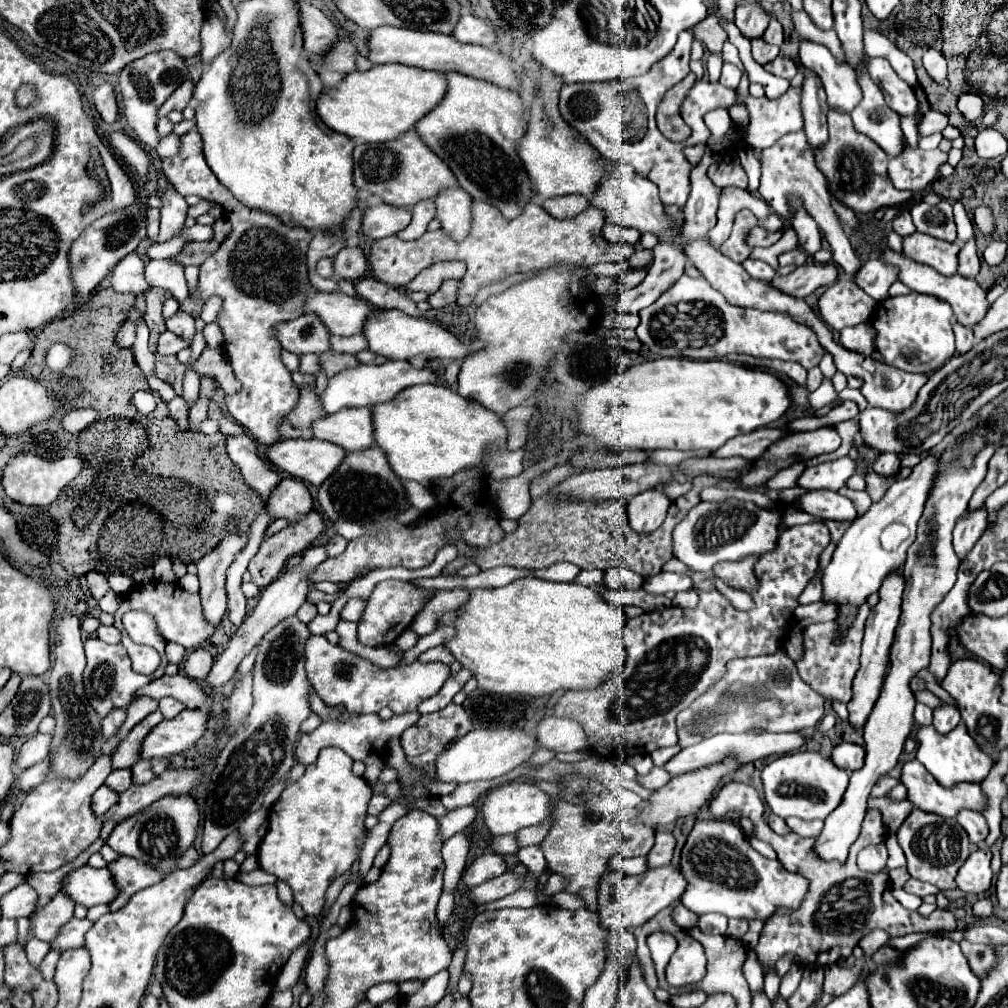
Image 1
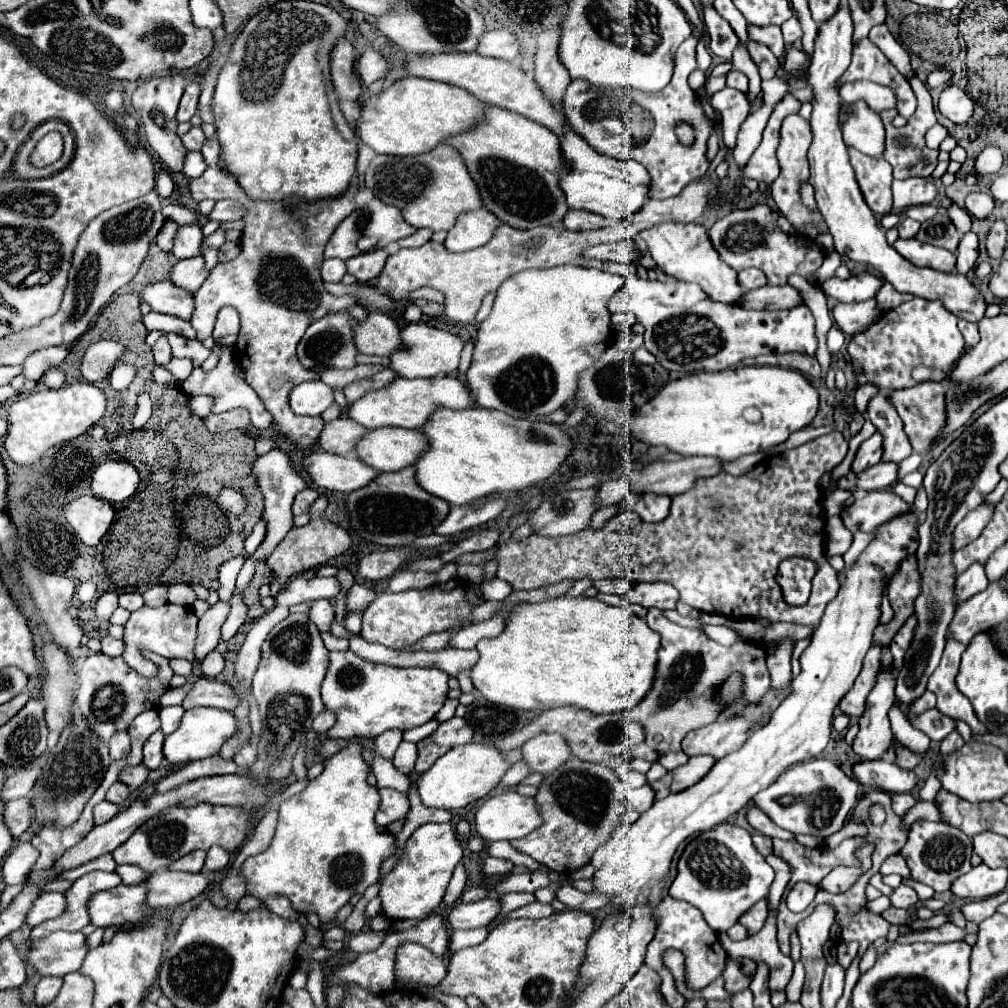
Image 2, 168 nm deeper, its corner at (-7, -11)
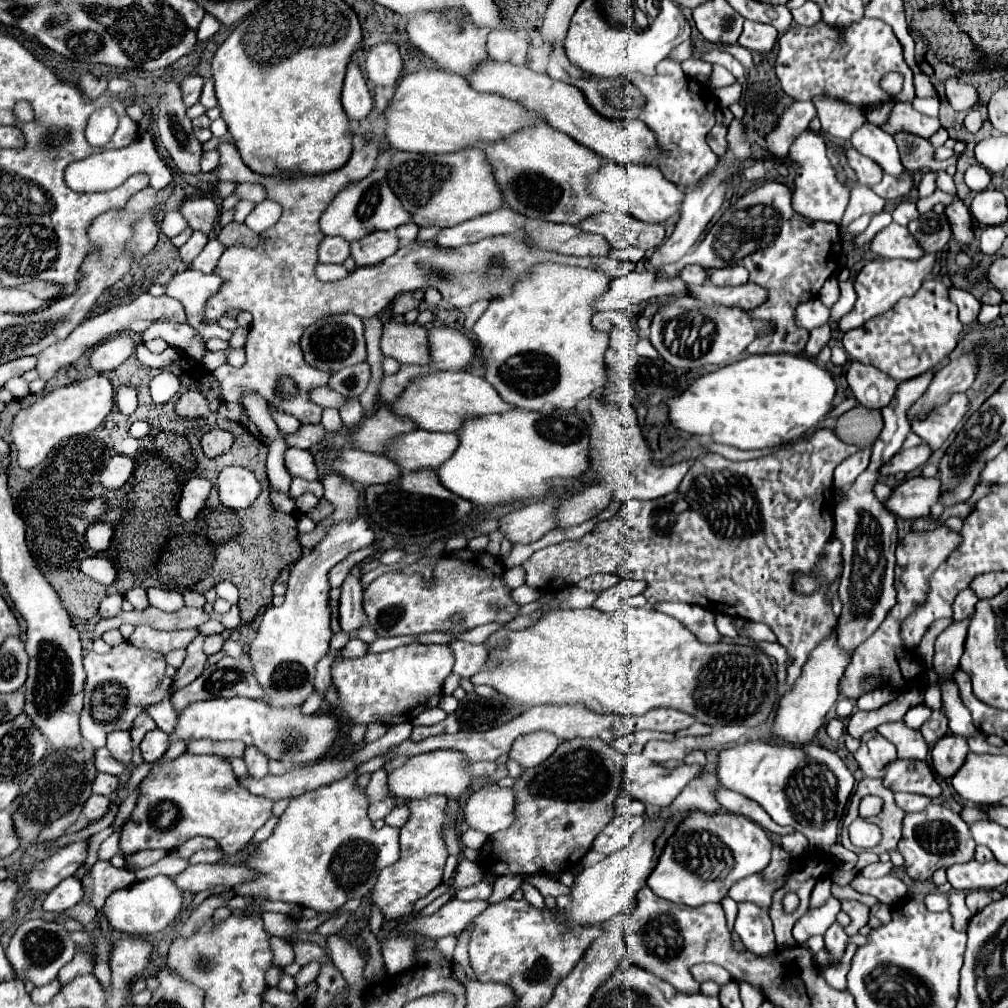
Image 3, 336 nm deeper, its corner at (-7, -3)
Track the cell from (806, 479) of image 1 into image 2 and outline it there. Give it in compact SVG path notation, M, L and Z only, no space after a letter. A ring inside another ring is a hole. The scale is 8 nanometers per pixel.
M878 463L874 467L868 467L862 473L848 473L844 479L840 479L840 489L848 491L880 491L888 489L898 481L898 465L896 463Z

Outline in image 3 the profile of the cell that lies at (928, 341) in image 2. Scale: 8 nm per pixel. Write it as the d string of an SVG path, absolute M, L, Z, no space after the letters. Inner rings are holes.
M934 277L926 279L912 297L900 299L886 313L846 331L842 345L858 363L872 365L896 381L908 381L910 377L934 369L944 357L948 357L958 345L960 331L962 323L958 321L956 305L948 297L948 283Z

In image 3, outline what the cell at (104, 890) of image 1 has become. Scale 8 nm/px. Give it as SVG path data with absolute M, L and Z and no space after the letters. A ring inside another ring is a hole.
M156 875L154 879L136 881L130 887L110 893L110 897L106 899L106 905L102 907L102 913L108 919L108 923L122 933L150 935L150 933L158 933L166 925L170 925L176 919L180 909L182 909L182 891L176 889L176 885L170 877Z

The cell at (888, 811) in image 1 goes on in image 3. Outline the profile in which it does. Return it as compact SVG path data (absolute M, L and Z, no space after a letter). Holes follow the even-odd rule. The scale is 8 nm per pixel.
M966 803L960 815L962 815L962 819L964 819L966 823L972 823L974 819L986 819L986 817L980 813L980 809L978 809L974 803Z

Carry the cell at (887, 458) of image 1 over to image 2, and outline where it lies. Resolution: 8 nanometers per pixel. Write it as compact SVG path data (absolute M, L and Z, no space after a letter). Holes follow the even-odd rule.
M880 391L870 399L866 415L882 435L882 447L884 447L882 461L900 463L912 453L912 445L902 429L902 419L898 419L898 413L894 411L894 405L886 393Z

